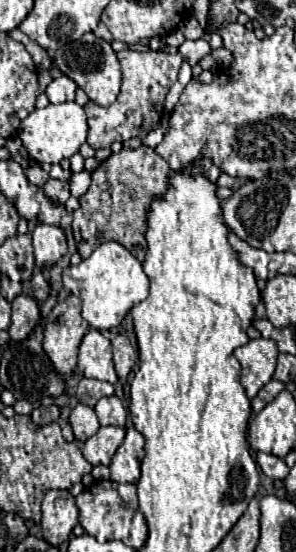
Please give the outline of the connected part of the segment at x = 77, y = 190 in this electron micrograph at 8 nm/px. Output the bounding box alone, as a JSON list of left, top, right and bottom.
[70,171,90,197]

